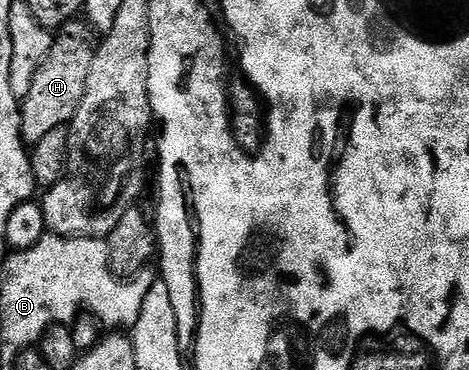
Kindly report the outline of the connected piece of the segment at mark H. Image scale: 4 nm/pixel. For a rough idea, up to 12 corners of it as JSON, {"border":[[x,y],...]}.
{"border":[[83,22],[59,28],[19,104],[35,145],[71,124],[94,43]]}

